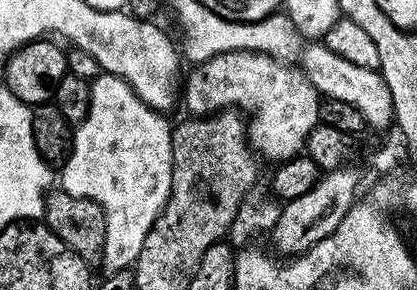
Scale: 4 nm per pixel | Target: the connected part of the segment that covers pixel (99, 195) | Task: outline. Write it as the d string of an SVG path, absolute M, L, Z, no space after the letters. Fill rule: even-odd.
M103 72L91 82L91 103L89 116L74 131L71 154L62 163L63 182L61 189L69 196L93 200L105 212L108 235L136 234L140 239L148 236L155 218L165 210L163 201L172 197L171 187L171 150L173 137L171 126L160 111L146 106L133 92L124 78ZM131 214L151 214L148 218L134 218Z

